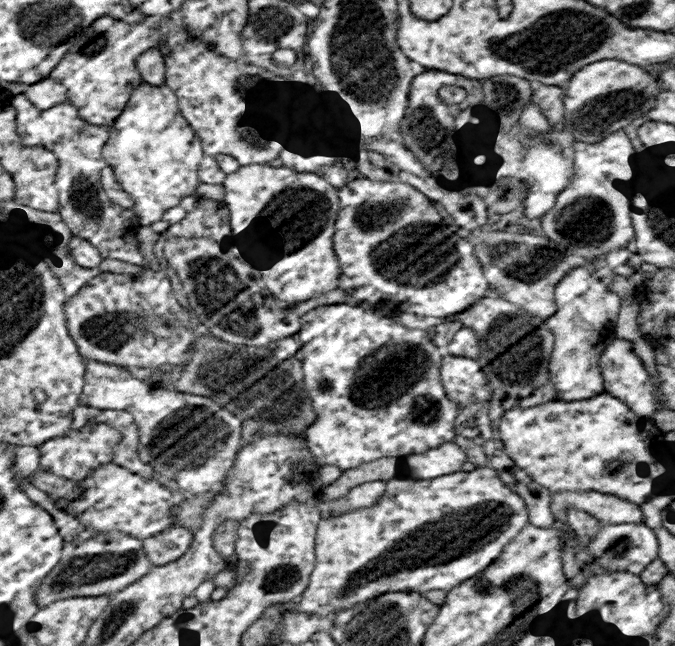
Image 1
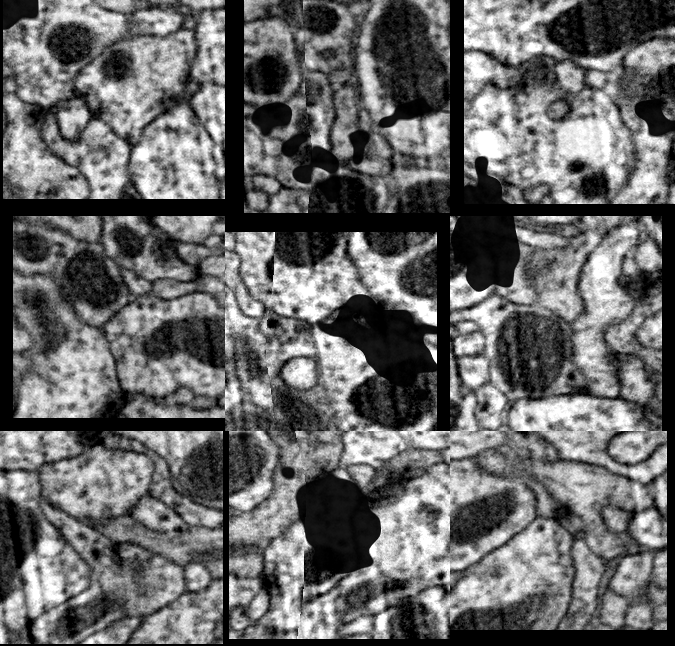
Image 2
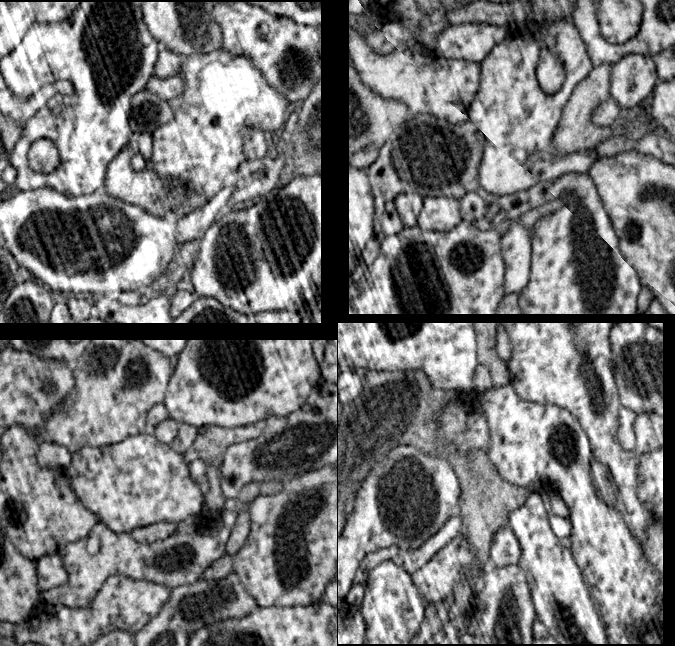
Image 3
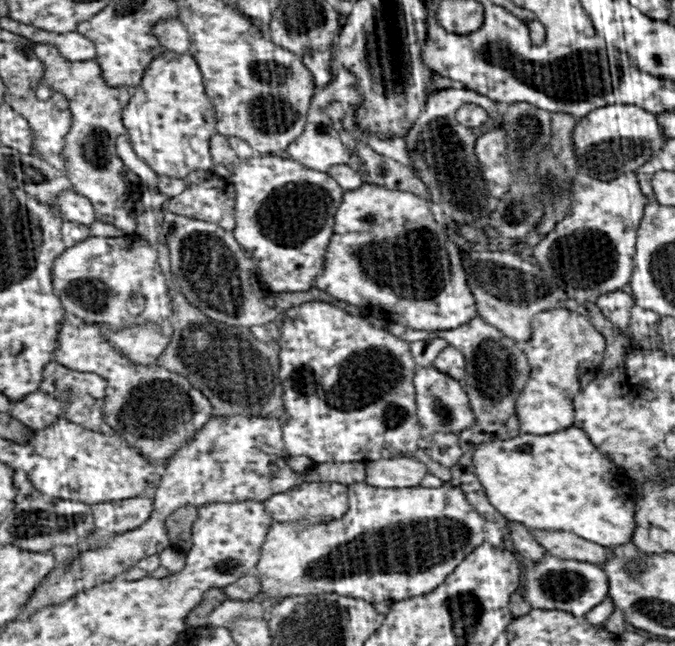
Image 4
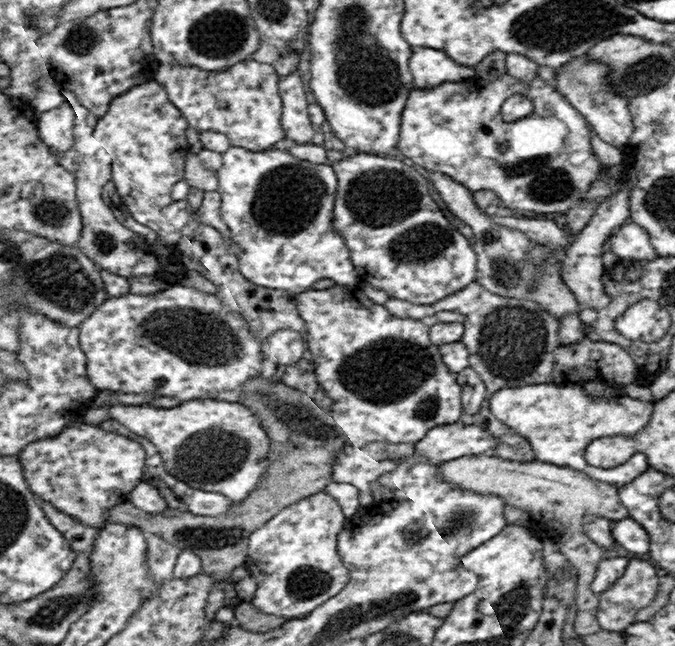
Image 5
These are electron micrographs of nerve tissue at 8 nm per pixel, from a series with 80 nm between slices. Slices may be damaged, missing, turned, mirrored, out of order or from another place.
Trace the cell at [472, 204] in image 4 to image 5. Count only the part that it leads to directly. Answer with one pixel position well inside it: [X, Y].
[428, 68]

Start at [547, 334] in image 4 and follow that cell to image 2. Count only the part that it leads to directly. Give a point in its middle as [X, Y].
[605, 302]

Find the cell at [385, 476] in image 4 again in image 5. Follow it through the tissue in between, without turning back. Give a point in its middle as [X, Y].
[442, 444]

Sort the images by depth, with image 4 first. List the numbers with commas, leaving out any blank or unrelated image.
4, 1, 3, 2, 5

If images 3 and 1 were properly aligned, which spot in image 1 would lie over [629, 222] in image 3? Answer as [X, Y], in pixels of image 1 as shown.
[492, 580]

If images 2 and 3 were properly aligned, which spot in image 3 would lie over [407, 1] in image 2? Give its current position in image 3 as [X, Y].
[29, 223]

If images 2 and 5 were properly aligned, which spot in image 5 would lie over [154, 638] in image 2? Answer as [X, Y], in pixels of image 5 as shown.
[141, 622]

